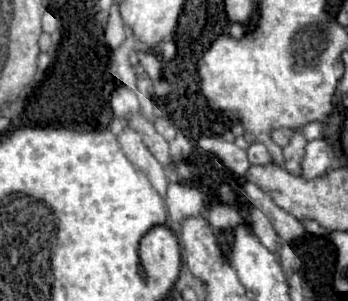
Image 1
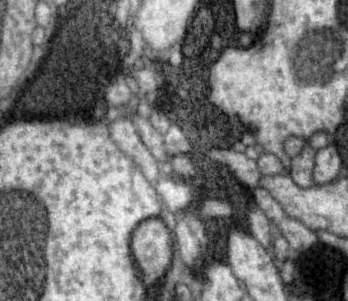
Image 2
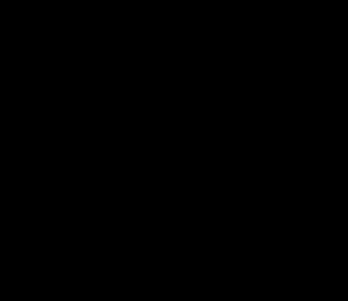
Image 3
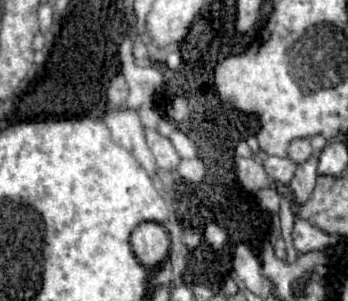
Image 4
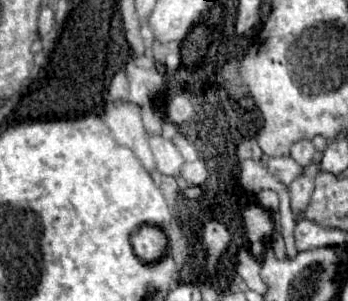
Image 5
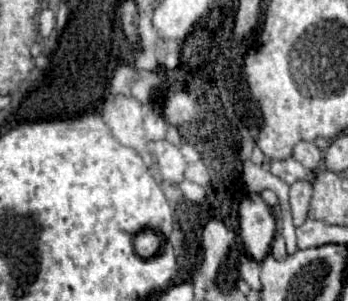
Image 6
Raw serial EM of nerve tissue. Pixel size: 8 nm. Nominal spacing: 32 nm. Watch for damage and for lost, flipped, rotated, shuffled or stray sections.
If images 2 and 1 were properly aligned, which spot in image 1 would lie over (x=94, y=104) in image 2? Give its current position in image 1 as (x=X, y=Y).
(x=102, y=112)

